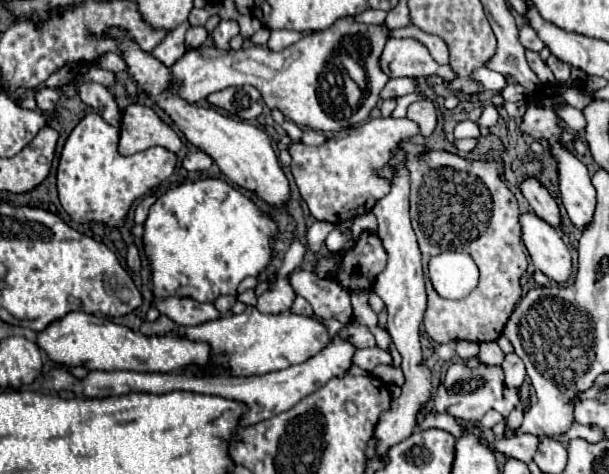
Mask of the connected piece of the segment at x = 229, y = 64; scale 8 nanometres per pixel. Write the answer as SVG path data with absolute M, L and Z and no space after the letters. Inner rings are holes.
M355 16L339 18L333 26L303 36L281 52L273 52L267 46L251 46L241 50L219 50L215 44L187 50L181 60L171 66L173 78L181 82L179 92L187 102L201 102L209 94L225 90L229 86L251 84L261 94L265 104L283 112L301 128L313 128L321 132L339 132L367 120L369 112L379 100L379 94L389 80L381 70L381 52L389 40L387 24L363 24ZM343 54L359 54L367 72L367 84L361 90L343 66Z

